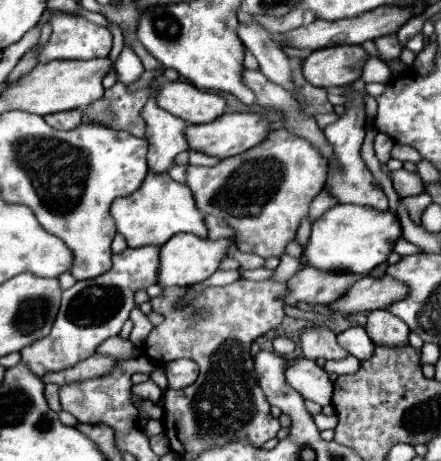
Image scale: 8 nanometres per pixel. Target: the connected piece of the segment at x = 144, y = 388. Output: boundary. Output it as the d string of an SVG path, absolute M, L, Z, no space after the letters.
M146 381L146 383L140 383L140 385L134 385L132 391L136 395L140 395L142 399L150 399L150 401L158 401L162 397L162 389L154 383L154 381Z

